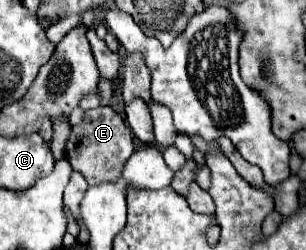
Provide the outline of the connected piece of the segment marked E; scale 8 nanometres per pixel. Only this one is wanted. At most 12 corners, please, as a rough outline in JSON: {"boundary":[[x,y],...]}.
{"boundary":[[104,106],[72,128],[66,158],[88,186],[116,182],[132,130]]}

